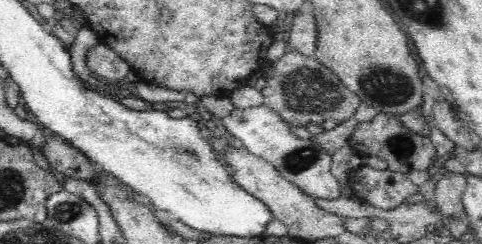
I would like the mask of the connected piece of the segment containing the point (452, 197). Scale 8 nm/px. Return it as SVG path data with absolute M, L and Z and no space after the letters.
M443 173L443 179L437 181L435 191L435 203L433 207L444 217L458 217L466 221L462 198L466 189L466 175L457 173Z

